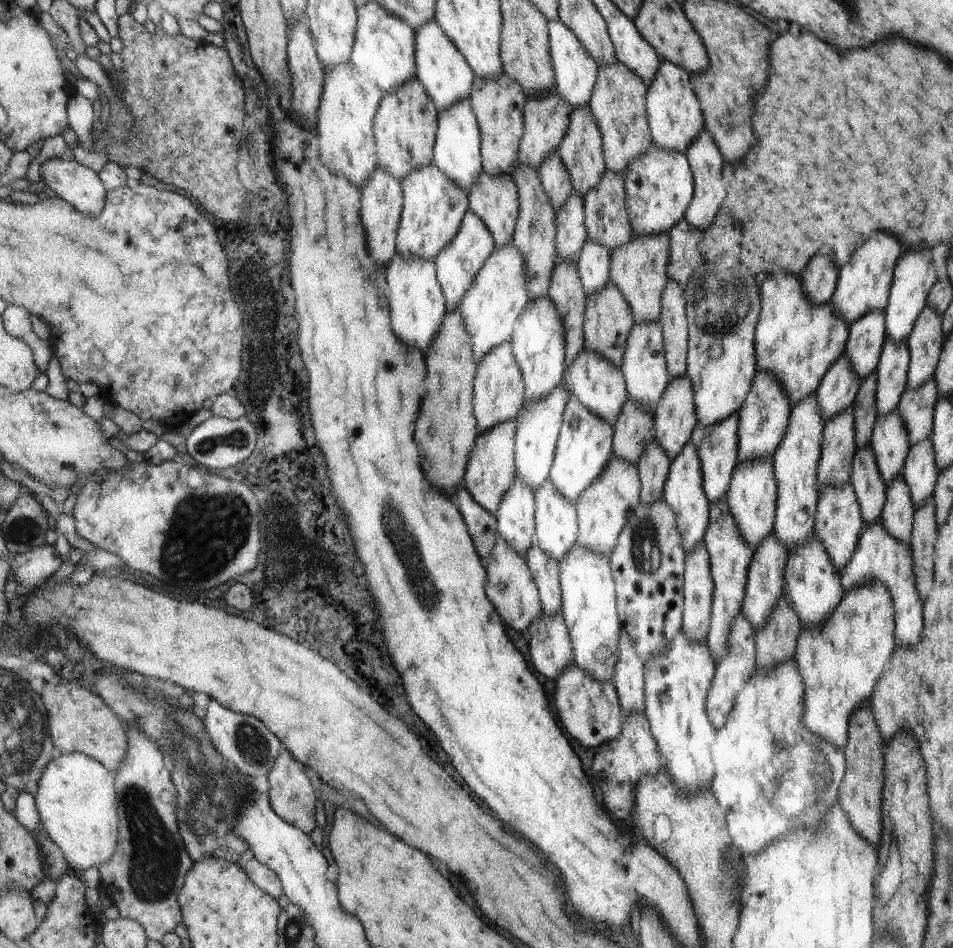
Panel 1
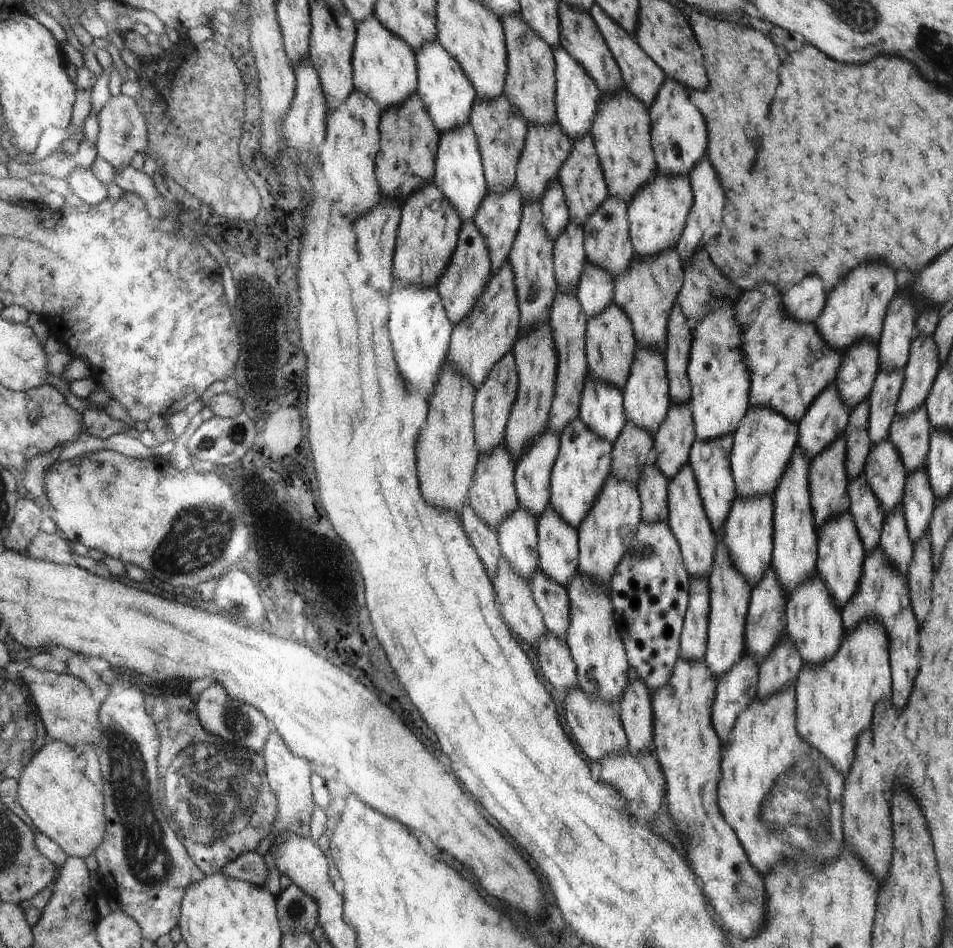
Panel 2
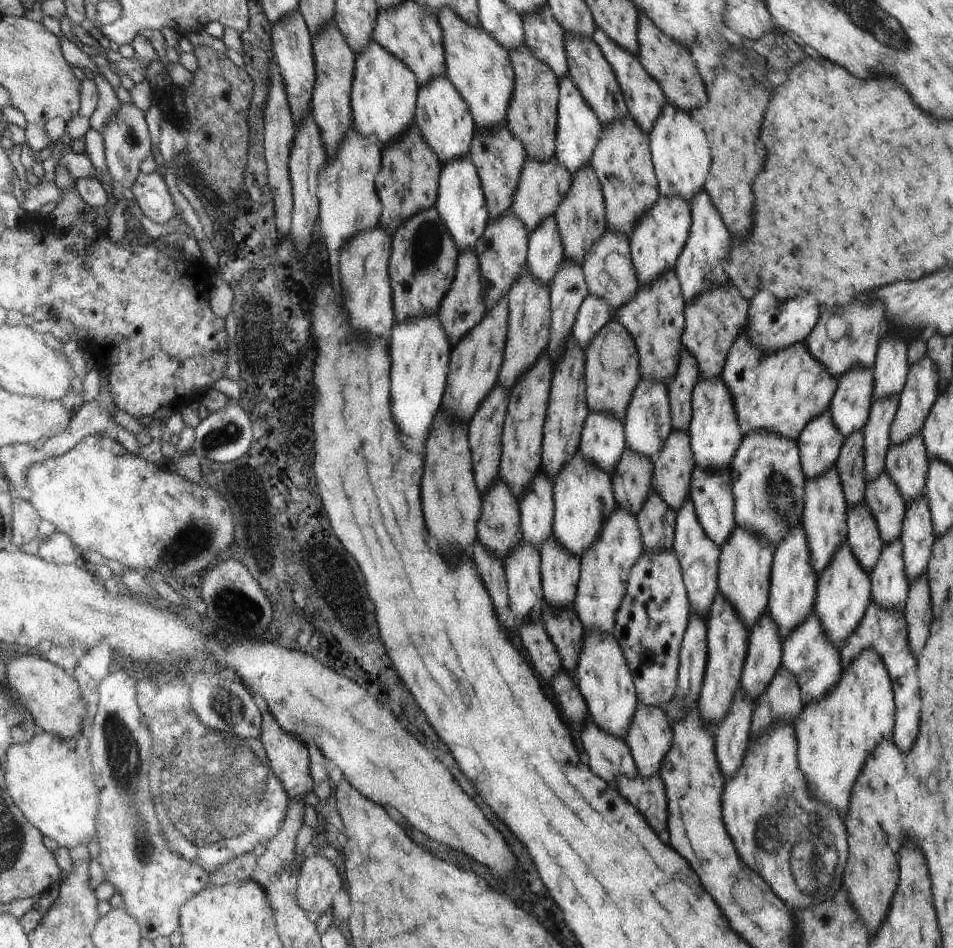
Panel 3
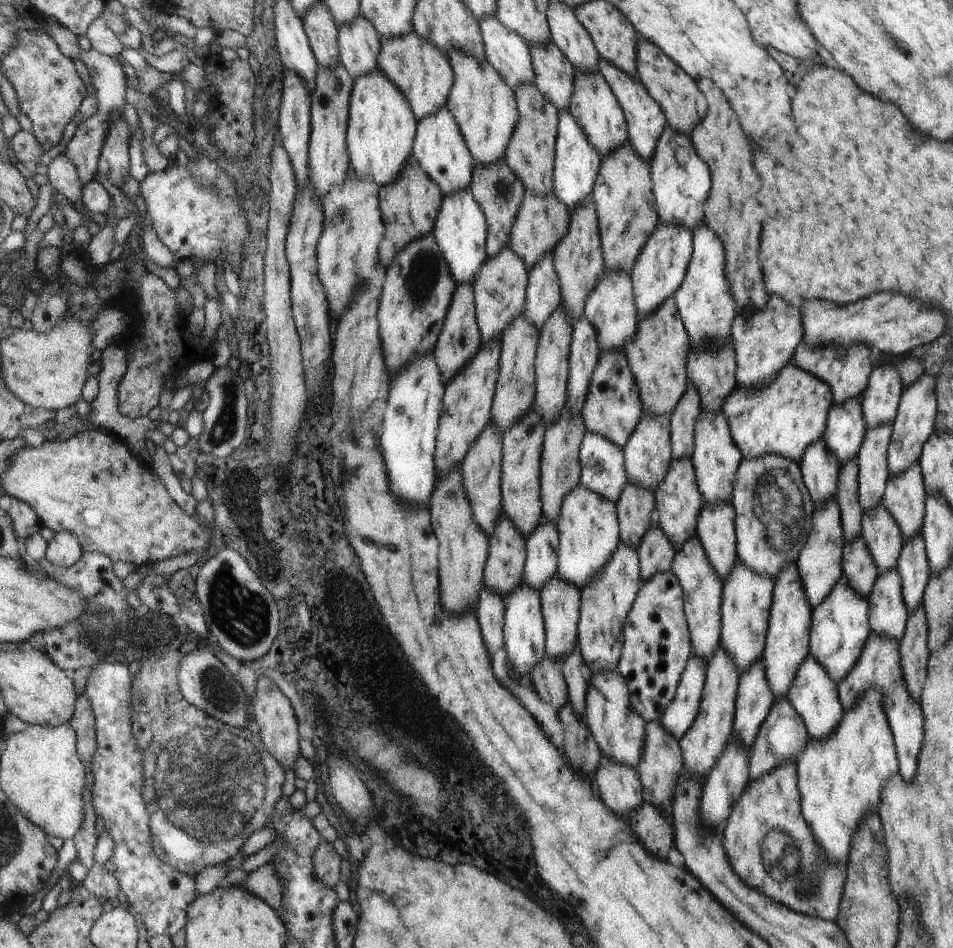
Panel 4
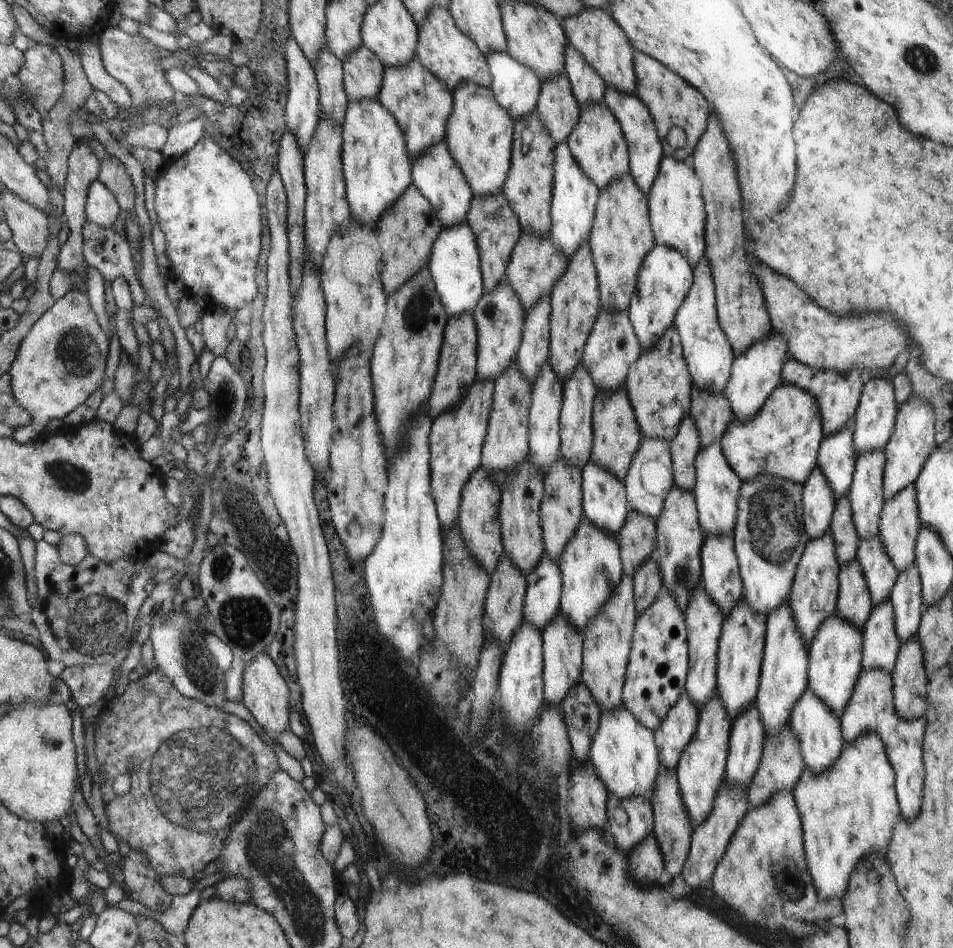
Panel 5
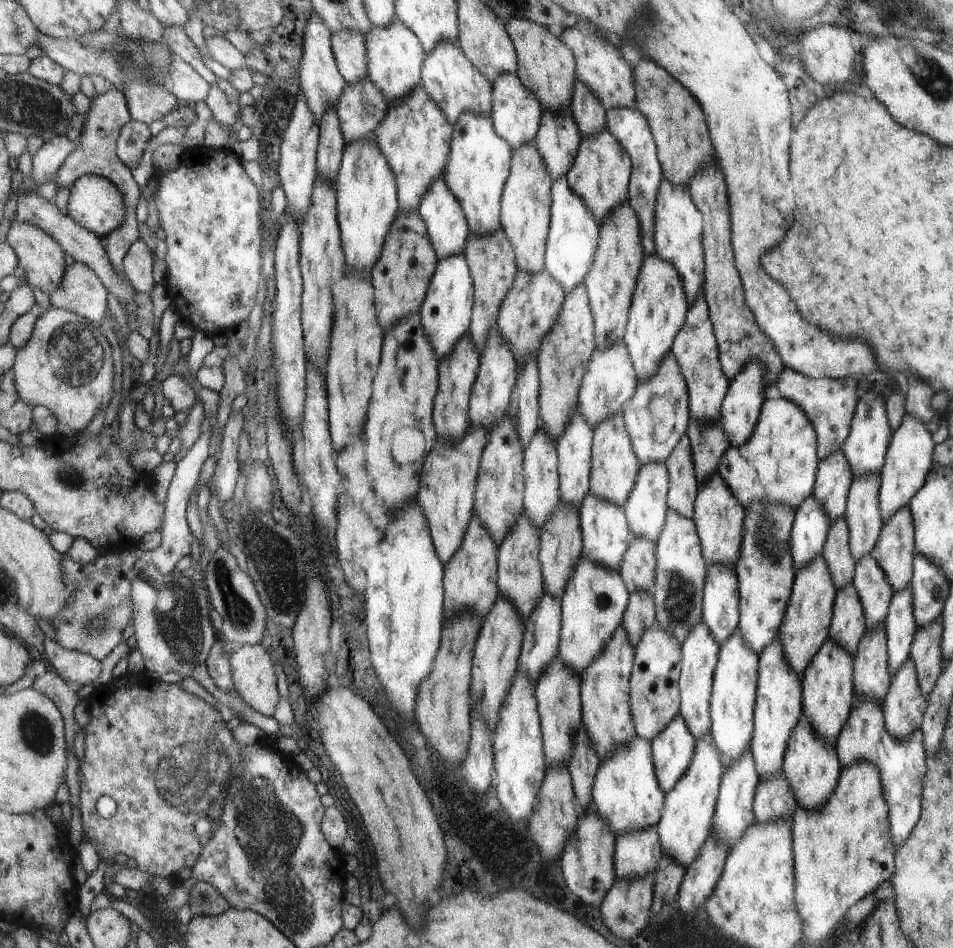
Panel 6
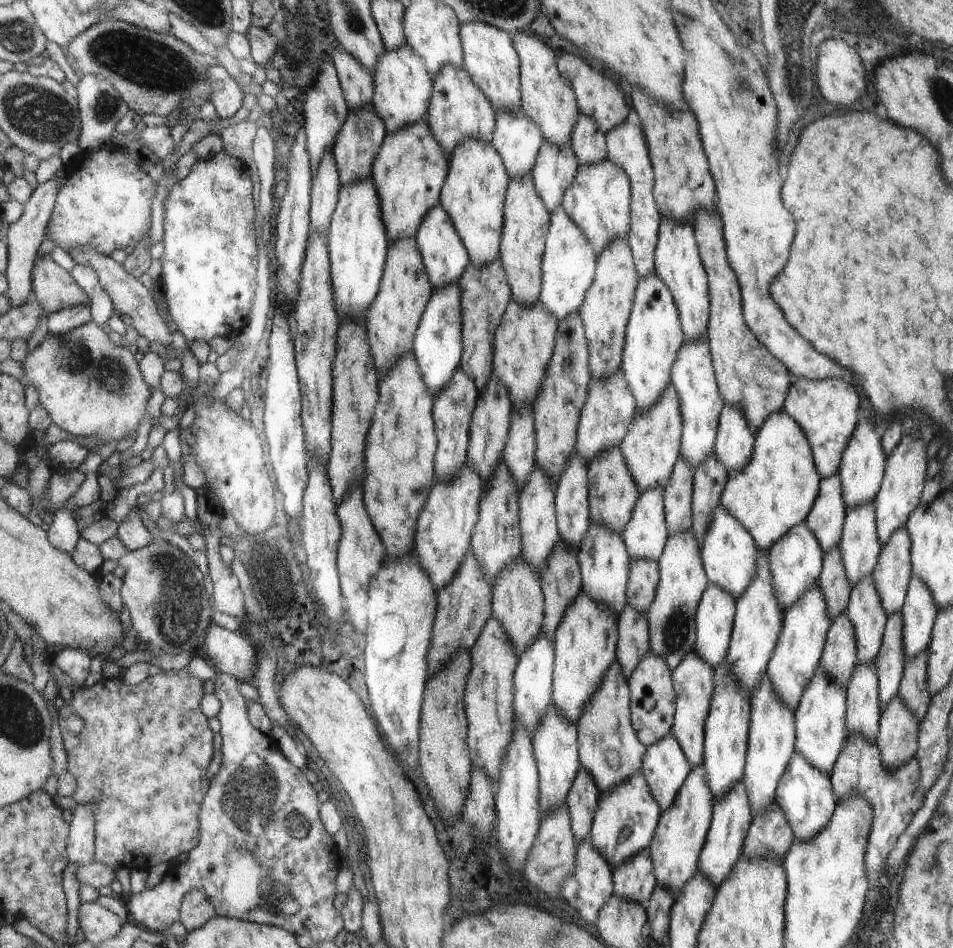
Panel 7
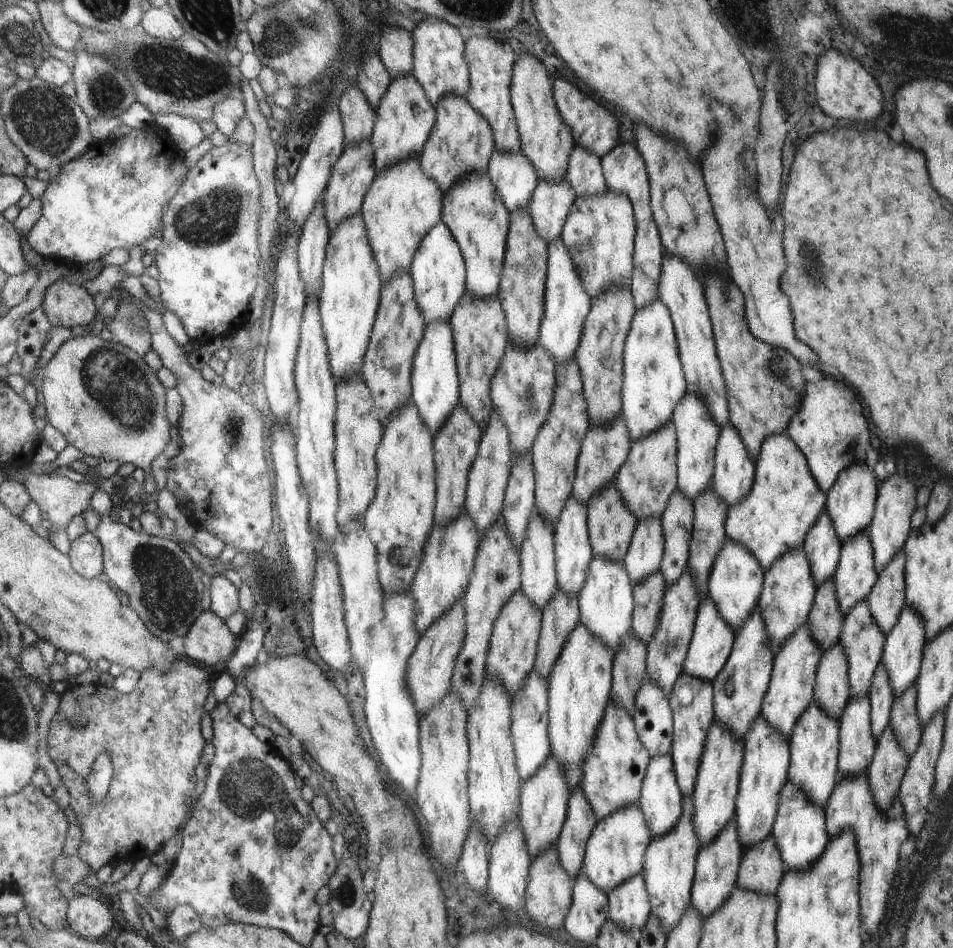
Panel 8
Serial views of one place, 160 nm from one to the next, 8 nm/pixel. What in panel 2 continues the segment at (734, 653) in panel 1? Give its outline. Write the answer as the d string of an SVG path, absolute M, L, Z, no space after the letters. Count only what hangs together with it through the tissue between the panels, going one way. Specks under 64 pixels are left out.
M748 650L744 658L716 680L712 724L722 742L728 742L736 718L757 698L759 660Z

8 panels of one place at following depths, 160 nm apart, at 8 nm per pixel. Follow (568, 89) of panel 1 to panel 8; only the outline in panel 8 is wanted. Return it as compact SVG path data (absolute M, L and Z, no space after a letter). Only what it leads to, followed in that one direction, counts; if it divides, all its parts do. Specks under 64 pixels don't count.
M558 238L552 242L552 266L547 266L548 314L543 314L544 330L539 330L538 344L552 356L556 366L566 366L574 361L582 326L591 308L591 296L583 286L582 276L576 271L575 262L564 242Z

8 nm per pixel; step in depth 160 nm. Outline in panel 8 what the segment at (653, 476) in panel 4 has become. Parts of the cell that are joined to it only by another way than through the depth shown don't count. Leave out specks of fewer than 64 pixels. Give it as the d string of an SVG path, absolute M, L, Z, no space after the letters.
M648 518L646 522L638 520L623 560L633 585L659 571L665 549L666 536L663 535L662 518Z

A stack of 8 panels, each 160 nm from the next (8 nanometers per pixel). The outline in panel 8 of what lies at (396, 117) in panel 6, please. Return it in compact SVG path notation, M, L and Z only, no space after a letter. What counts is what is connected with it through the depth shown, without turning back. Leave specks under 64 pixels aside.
M419 156L378 172L360 214L367 224L367 236L378 260L383 284L409 270L424 238L442 220L443 198L439 184L424 174Z

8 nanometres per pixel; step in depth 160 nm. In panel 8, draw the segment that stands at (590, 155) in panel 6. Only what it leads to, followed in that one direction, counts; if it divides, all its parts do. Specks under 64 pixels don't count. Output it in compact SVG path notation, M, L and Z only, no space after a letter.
M606 189L594 196L580 196L572 204L572 210L564 224L560 240L564 242L564 246L570 252L571 258L575 262L576 271L582 276L583 286L591 296L591 304L594 304L594 300L598 301L600 297L603 297L608 290L615 289L616 286L631 285L635 228L631 200L622 194L614 194L612 190Z

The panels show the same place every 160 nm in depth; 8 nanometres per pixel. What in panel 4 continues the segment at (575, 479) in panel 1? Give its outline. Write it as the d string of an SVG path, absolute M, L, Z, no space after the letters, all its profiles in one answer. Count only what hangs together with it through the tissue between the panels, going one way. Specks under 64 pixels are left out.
M581 481L578 488L566 496L555 525L559 531L559 575L582 591L596 573L604 570L620 546L618 506L593 490L585 489Z

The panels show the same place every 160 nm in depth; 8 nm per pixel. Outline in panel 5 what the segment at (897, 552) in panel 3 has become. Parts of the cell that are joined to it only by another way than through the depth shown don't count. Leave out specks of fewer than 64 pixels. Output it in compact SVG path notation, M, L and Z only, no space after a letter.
M890 598L874 605L871 616L868 621L862 626L863 633L863 668L864 669L880 669L886 672L893 671L899 646L902 644L898 638L895 629L895 614L893 604Z

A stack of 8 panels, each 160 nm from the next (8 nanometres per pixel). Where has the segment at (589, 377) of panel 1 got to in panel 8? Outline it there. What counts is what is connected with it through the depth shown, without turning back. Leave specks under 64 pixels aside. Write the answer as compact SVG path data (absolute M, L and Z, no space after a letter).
M595 556L595 560L591 562L587 582L577 598L579 623L586 626L596 638L600 638L612 650L612 654L616 654L626 634L631 631L635 611L634 585L623 562Z

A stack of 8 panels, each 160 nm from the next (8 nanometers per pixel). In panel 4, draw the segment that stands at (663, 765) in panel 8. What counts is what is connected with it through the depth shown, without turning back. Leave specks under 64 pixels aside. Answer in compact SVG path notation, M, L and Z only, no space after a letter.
M692 654L683 670L675 698L662 716L663 727L678 740L692 726L698 714L703 689L706 688L706 672L705 662Z

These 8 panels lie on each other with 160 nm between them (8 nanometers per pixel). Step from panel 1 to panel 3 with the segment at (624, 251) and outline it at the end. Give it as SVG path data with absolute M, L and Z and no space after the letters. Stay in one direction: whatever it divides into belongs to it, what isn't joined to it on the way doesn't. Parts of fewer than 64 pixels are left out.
M672 269L654 284L639 286L628 300L617 308L615 318L631 333L638 348L642 378L662 381L665 385L674 380L683 348L686 302L679 277L675 269Z

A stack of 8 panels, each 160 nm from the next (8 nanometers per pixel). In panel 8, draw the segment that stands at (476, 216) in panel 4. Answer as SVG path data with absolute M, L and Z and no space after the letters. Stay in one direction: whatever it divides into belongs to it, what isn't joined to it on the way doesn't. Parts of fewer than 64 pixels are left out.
M446 320L446 322L432 322L432 324L427 324L427 326L428 338L424 338L424 346L420 346L420 354L416 354L416 374L411 376L412 390L416 390L416 394L412 394L411 401L414 402L420 419L426 424L428 430L435 435L451 420L452 413L459 408L462 400L459 396L458 356L455 354L454 332L452 331L451 323Z

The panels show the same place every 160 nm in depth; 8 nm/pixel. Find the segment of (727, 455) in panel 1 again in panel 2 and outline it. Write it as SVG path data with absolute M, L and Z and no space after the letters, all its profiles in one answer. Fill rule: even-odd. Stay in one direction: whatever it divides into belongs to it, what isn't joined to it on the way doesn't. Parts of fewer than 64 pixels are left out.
M728 433L727 436L715 438L712 441L701 441L695 439L691 448L691 456L689 463L692 470L695 471L695 477L698 485L698 492L703 502L703 507L710 521L711 527L716 534L726 523L726 520L732 510L732 506L738 496L738 490L735 485L734 472L731 470L731 454L734 452L733 434ZM700 448L712 448L710 458L704 460L702 458L702 450Z

